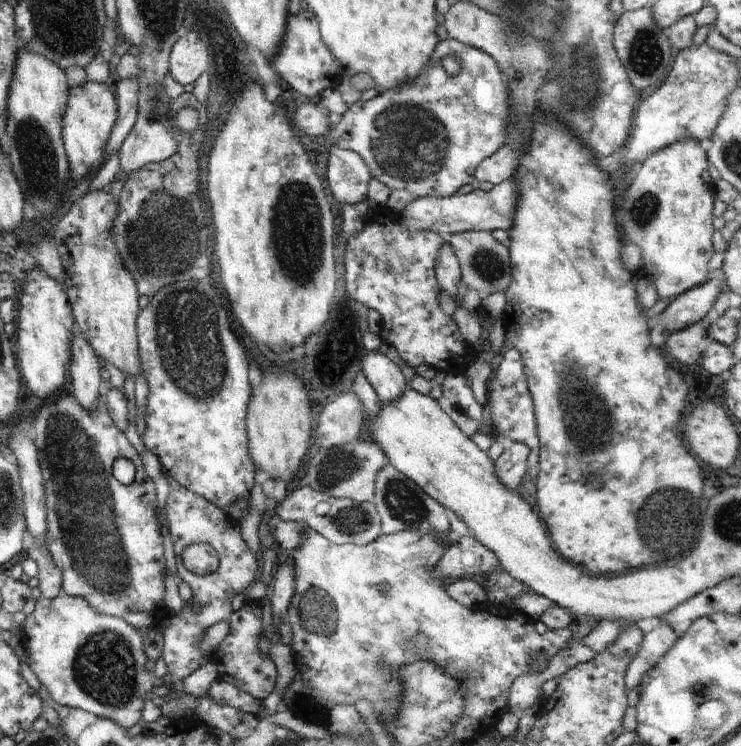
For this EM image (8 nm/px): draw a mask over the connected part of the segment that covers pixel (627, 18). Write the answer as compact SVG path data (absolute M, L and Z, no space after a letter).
M649 8L624 11L613 30L613 47L636 91L646 90L655 82L664 82L673 65L675 51L672 49L668 29L661 29L652 18Z

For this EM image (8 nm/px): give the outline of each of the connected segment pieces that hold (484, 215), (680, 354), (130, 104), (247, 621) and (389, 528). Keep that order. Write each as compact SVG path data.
M515 176L500 184L494 185L489 191L482 189L468 189L449 197L415 198L410 205L398 213L397 222L406 231L430 231L440 235L442 240L448 236L464 231L510 230L512 213L517 205L518 186Z
M695 322L682 330L668 333L662 350L668 359L675 358L682 364L694 364L701 357L698 343L706 333L702 322Z
M122 79L116 88L117 119L106 141L103 162L114 153L118 153L121 144L134 128L138 116L139 82L136 79Z
M254 602L246 603L238 611L233 611L226 637L209 658L218 665L218 681L230 682L261 701L272 692L277 683L275 663L257 649L263 630L262 616L261 605Z
M388 465L376 473L374 492L372 503L376 505L384 535L400 531L418 531L423 535L438 535L441 543L448 543L450 521L447 508L428 496L413 480L397 468Z

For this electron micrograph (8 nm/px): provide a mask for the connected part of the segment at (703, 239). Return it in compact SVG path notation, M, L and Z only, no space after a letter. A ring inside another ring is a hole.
M684 137L658 149L643 160L620 208L622 230L626 232L630 242L640 246L642 250L644 262L641 270L646 270L646 273L640 275L653 282L659 300L678 296L708 280L708 261L715 252L712 246L712 234L715 231L712 226L715 219L712 209L716 198L715 183L708 172L709 165L705 148L695 138Z

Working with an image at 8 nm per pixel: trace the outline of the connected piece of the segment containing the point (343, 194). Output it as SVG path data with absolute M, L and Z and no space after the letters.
M334 145L326 176L330 193L340 204L353 205L367 200L372 176L364 159L354 151Z

